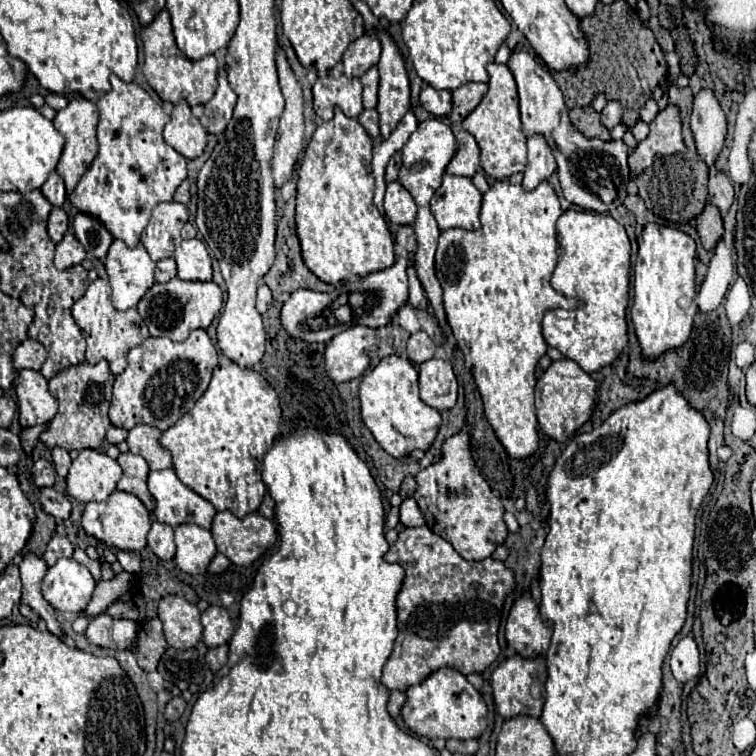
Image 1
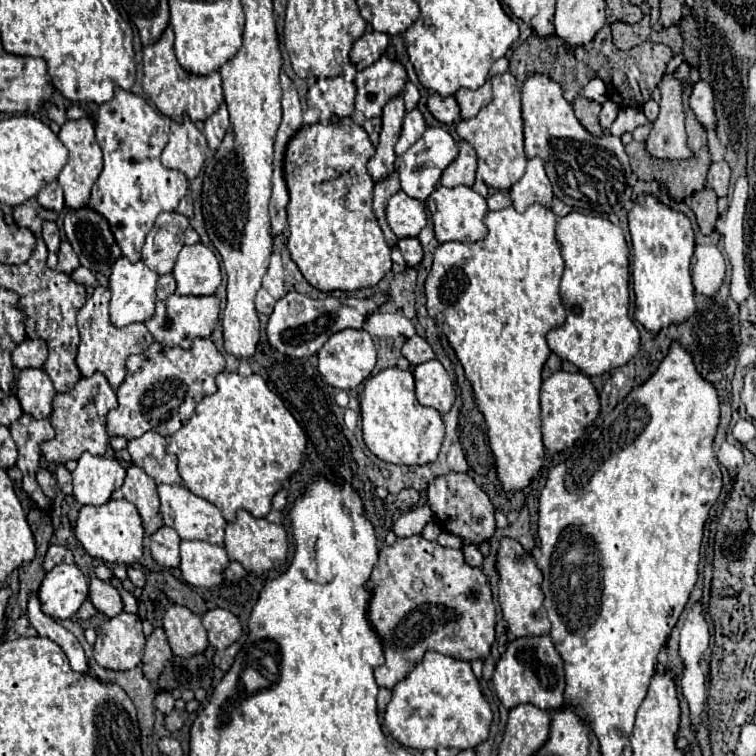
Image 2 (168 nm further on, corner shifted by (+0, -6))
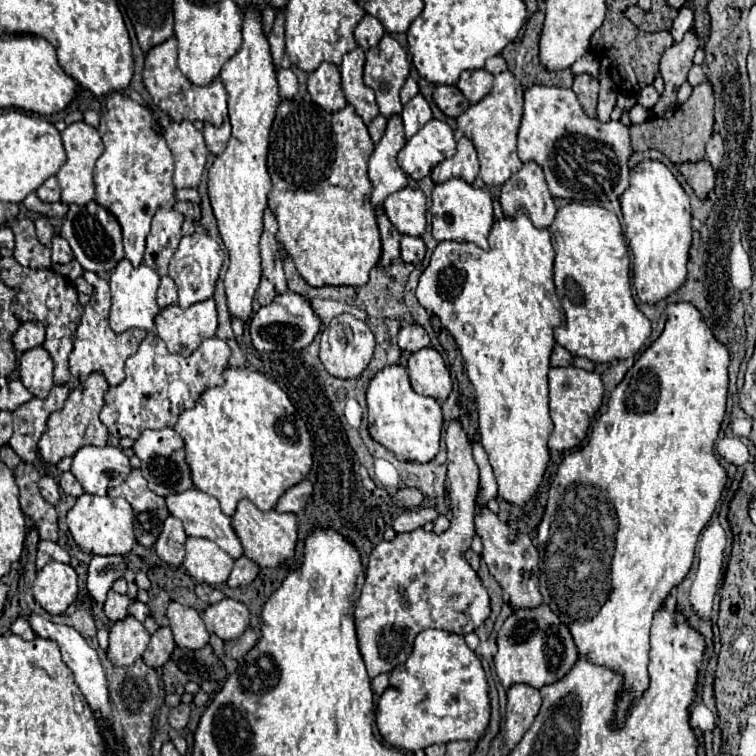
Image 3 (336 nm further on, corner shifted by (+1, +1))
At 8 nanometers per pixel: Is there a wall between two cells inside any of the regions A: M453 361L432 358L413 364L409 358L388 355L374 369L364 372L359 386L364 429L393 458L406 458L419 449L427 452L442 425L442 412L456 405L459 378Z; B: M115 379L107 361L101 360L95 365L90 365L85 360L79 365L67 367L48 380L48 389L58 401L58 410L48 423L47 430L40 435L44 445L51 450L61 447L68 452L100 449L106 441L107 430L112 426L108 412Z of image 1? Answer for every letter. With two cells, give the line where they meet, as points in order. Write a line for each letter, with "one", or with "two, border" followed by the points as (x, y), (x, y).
A: two, border (417, 365), (419, 397), (441, 412)
B: one

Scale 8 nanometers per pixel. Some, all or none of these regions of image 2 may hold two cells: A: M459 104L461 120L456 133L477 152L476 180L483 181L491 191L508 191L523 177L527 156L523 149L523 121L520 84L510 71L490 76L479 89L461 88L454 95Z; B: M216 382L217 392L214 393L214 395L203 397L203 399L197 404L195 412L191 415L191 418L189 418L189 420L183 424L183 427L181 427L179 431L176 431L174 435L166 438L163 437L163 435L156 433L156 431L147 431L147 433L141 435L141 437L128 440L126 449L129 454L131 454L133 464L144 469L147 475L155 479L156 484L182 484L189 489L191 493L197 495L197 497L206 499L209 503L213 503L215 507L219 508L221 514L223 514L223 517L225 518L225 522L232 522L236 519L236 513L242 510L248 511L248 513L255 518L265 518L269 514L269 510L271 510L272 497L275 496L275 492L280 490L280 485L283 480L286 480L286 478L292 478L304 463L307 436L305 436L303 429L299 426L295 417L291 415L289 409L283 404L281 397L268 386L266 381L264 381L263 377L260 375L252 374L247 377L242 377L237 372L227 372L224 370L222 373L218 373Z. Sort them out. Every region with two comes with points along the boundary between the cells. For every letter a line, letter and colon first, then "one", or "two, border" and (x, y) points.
A: two, border (489, 79), (491, 97), (488, 103), (472, 117), (461, 120)
B: two, border (168, 438), (166, 449), (176, 458), (178, 474), (182, 483)

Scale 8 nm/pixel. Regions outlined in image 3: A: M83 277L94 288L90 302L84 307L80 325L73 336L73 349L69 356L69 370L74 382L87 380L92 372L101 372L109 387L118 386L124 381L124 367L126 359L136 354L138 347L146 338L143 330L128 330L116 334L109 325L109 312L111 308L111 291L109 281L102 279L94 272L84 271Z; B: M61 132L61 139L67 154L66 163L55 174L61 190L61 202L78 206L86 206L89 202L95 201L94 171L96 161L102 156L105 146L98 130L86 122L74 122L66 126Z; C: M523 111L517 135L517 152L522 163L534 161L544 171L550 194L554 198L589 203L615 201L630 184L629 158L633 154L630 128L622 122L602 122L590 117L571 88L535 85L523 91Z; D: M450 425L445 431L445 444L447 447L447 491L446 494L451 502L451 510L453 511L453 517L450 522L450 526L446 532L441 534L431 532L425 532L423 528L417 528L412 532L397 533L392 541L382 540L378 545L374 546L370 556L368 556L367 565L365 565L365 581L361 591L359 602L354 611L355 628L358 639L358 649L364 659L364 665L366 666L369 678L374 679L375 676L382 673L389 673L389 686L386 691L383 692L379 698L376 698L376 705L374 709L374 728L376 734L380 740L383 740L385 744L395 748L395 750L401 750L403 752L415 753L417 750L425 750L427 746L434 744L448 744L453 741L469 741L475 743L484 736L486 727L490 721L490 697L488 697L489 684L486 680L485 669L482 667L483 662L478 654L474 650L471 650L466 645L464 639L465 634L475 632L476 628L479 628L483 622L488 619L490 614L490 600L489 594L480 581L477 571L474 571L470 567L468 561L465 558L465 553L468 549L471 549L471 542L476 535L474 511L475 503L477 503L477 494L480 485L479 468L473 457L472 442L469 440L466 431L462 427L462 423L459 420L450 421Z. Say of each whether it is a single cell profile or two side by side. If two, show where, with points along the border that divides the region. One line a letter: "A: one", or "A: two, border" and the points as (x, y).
A: one
B: one
C: one
D: two, border (463, 635), (445, 628), (430, 627), (422, 629), (414, 637), (407, 658), (389, 673)

